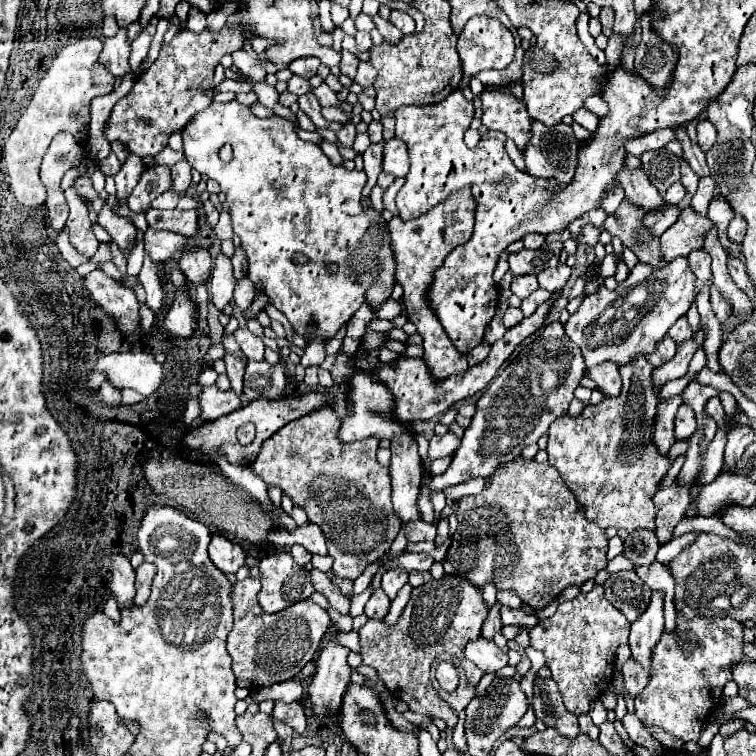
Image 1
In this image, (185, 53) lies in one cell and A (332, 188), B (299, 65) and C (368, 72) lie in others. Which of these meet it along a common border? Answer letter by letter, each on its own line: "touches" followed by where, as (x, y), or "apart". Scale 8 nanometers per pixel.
A: touches (197, 114)
B: apart
C: apart

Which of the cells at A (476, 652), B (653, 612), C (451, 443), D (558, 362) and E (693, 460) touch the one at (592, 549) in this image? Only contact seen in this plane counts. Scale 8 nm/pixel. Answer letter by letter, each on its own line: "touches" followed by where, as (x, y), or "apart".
A: apart
B: apart
C: apart
D: touches (500, 463)
E: apart

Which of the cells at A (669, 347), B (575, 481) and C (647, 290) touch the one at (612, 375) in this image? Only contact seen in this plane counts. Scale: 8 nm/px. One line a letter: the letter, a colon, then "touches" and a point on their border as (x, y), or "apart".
A: apart
B: touches (621, 383)
C: touches (602, 362)

